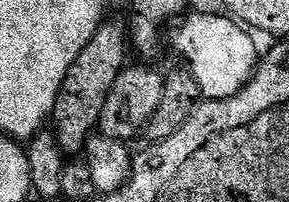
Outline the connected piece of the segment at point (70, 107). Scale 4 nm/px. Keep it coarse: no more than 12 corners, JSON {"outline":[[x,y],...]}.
{"outline":[[105,20],[68,68],[50,118],[81,152],[126,68],[130,37]]}

